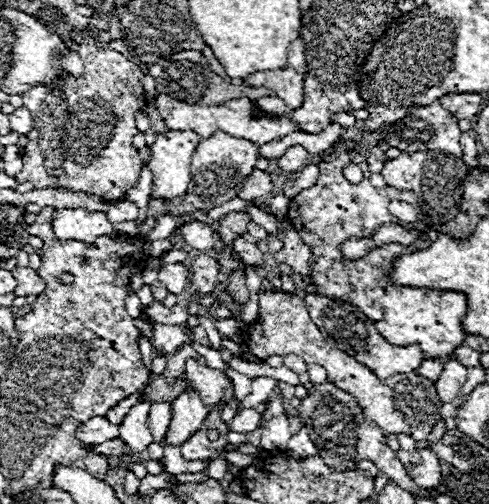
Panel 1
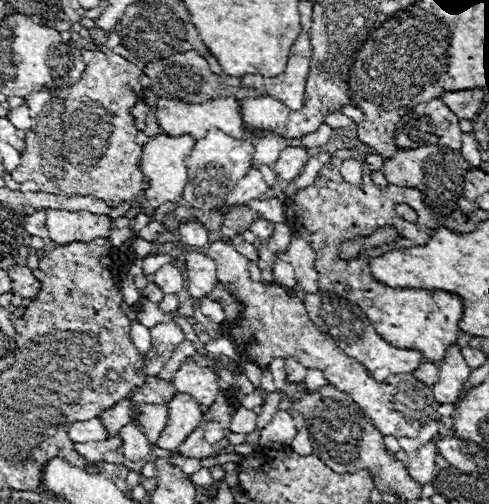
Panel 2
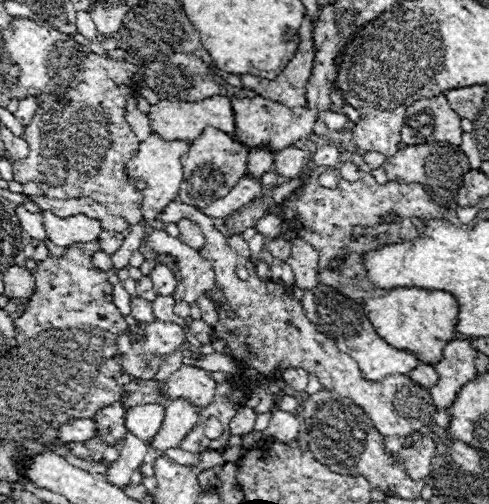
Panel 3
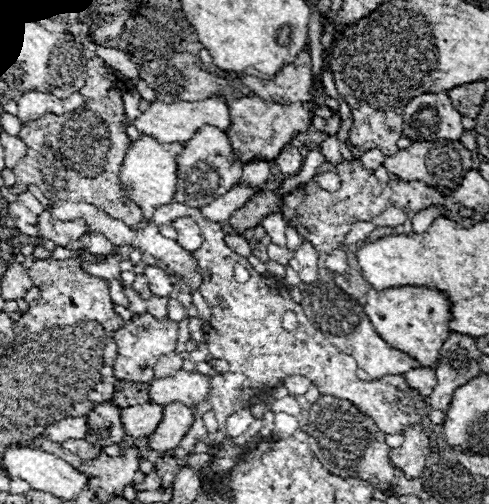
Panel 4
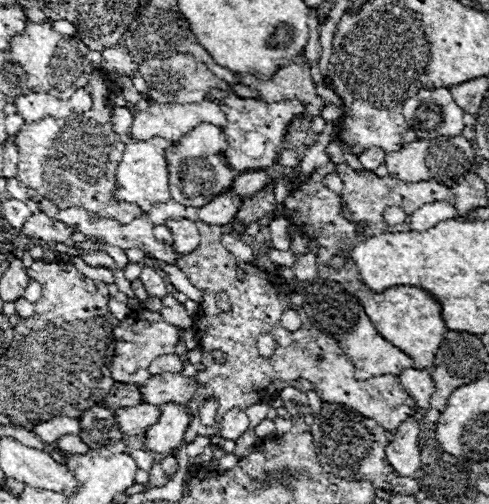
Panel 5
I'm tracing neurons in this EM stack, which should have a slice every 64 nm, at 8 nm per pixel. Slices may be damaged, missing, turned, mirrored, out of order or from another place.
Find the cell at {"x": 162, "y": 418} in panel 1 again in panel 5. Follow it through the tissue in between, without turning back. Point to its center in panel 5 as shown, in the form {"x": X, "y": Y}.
{"x": 135, "y": 421}

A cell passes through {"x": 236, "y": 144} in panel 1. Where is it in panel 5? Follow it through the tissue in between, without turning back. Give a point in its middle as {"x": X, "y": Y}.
{"x": 199, "y": 168}

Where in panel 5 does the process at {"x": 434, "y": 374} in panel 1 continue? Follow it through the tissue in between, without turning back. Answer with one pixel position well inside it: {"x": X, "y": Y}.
{"x": 418, "y": 383}

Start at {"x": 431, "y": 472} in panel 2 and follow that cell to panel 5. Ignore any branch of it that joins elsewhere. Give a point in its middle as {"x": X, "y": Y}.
{"x": 405, "y": 455}

